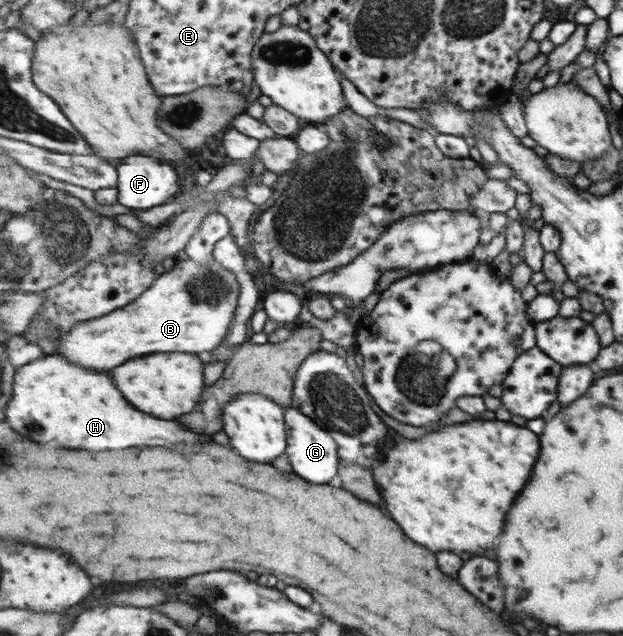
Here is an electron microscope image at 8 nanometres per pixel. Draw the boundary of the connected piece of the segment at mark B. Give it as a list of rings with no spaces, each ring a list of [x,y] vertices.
[[[191,259],[171,263],[171,268],[159,275],[151,288],[126,307],[89,322],[79,322],[62,336],[57,354],[90,370],[109,371],[129,359],[153,353],[215,351],[229,335],[239,295],[241,283],[237,274],[215,259],[213,264],[195,263]]]

